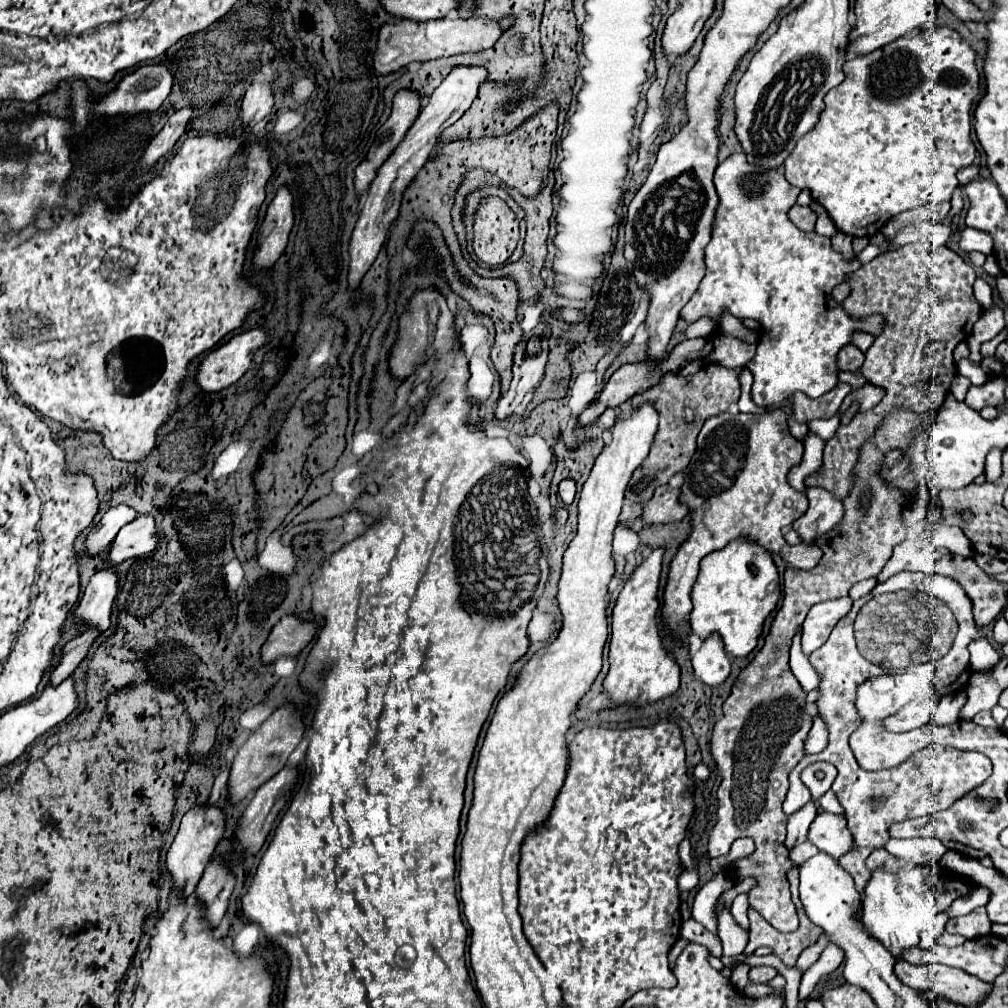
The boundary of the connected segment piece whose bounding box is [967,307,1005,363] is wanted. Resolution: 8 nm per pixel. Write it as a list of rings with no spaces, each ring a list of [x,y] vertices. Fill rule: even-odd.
[[[993,307],[981,315],[981,319],[973,325],[973,335],[967,339],[967,345],[971,349],[969,359],[973,363],[977,357],[981,357],[981,353],[979,353],[981,343],[993,339],[1003,327],[1005,327],[1005,319],[1003,319],[1003,311],[999,307]]]

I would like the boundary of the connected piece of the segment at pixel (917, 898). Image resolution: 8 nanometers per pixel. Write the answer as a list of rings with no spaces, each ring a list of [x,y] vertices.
[[[883,867],[871,871],[871,879],[865,885],[865,899],[863,899],[863,927],[879,939],[895,957],[901,955],[905,947],[919,945],[919,933],[925,921],[933,921],[937,917],[935,899],[927,899],[925,895],[917,893],[917,889],[899,883],[899,873],[889,873]]]

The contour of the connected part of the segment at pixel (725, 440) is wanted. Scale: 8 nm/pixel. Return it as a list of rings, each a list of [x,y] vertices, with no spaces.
[[[769,411],[765,415],[721,413],[709,417],[697,439],[697,453],[693,455],[683,483],[681,501],[689,505],[693,517],[693,531],[679,547],[671,561],[669,583],[663,595],[663,617],[671,625],[673,635],[687,641],[691,635],[691,587],[699,573],[699,561],[713,551],[723,549],[733,539],[747,539],[779,553],[789,565],[799,569],[813,569],[822,557],[817,546],[789,545],[783,529],[791,527],[809,507],[805,493],[793,489],[787,481],[791,467],[799,465],[803,445],[787,431],[785,411]]]

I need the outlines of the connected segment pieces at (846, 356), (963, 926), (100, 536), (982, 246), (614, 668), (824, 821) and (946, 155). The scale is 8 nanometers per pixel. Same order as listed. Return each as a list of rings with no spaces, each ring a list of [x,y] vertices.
[[[853,345],[843,347],[841,353],[839,353],[839,365],[841,365],[843,371],[857,371],[857,369],[861,369],[863,359],[865,359],[865,355]]]
[[[977,907],[969,915],[961,915],[961,917],[949,919],[947,921],[947,931],[949,933],[959,933],[959,935],[963,935],[967,939],[989,935],[991,933],[991,923],[987,919],[985,907]]]
[[[117,505],[113,509],[109,509],[101,521],[91,529],[91,533],[87,535],[87,553],[97,553],[99,549],[107,547],[113,537],[117,537],[119,529],[127,523],[131,523],[139,513],[129,507],[129,505]]]
[[[965,227],[965,229],[961,231],[961,235],[959,235],[959,247],[961,247],[961,251],[965,251],[967,255],[969,255],[971,251],[979,251],[979,253],[983,253],[983,255],[991,255],[991,253],[993,253],[993,239],[991,239],[989,235],[985,235],[985,233],[977,231],[977,229]]]
[[[665,547],[653,549],[653,553],[637,565],[627,579],[611,619],[611,649],[609,649],[609,673],[605,677],[605,693],[623,705],[647,705],[661,697],[667,697],[679,687],[679,665],[673,653],[663,645],[657,627],[659,613],[659,579]]]
[[[817,813],[809,829],[809,841],[835,859],[853,849],[853,835],[847,829],[845,817],[833,813]]]
[[[937,27],[937,29],[921,29],[911,39],[901,37],[901,39],[897,39],[881,49],[875,49],[873,53],[859,55],[859,57],[847,61],[845,63],[845,81],[825,95],[825,99],[823,99],[825,109],[821,111],[817,125],[813,127],[813,131],[809,131],[805,137],[801,137],[801,141],[795,145],[793,153],[785,159],[787,181],[799,189],[809,189],[813,201],[817,201],[819,205],[823,205],[827,209],[835,227],[851,237],[873,237],[875,233],[879,233],[883,229],[883,225],[891,217],[895,217],[907,209],[915,209],[915,207],[921,207],[927,203],[951,201],[951,195],[959,185],[955,173],[963,167],[969,167],[975,159],[975,153],[977,153],[975,145],[969,137],[969,133],[971,133],[971,105],[981,91],[981,75],[975,67],[975,57],[977,57],[977,53],[959,37],[957,31],[953,31],[949,27]]]

